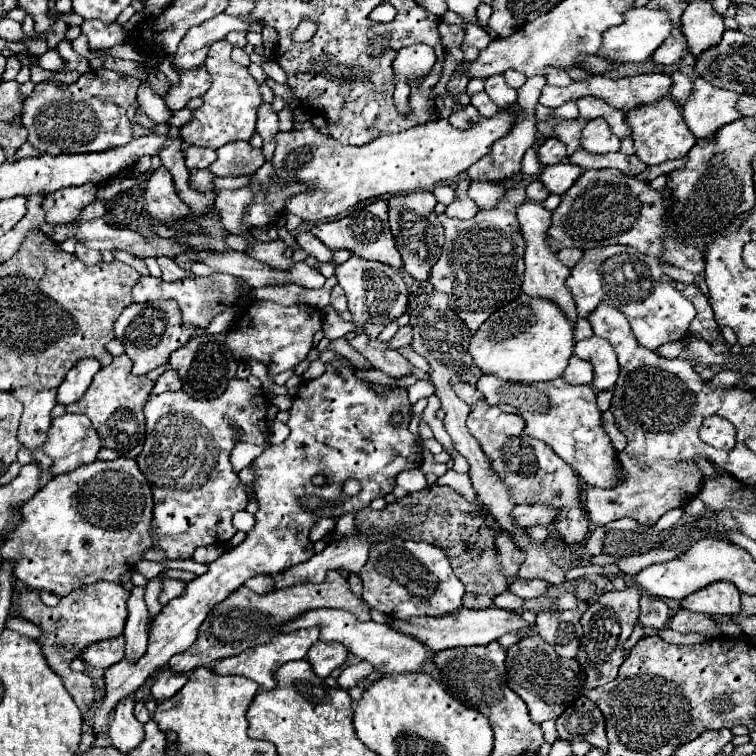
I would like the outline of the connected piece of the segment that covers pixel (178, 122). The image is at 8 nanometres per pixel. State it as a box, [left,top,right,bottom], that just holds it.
[170,108,192,128]

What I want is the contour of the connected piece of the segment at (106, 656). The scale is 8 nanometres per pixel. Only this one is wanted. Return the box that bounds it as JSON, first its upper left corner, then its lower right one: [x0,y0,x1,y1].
[82,636,124,670]

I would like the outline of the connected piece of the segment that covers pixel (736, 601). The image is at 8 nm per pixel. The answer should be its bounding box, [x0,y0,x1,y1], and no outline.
[680,580,740,616]

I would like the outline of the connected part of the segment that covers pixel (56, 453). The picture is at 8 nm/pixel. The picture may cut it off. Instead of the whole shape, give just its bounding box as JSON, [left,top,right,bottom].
[44,414,100,474]

